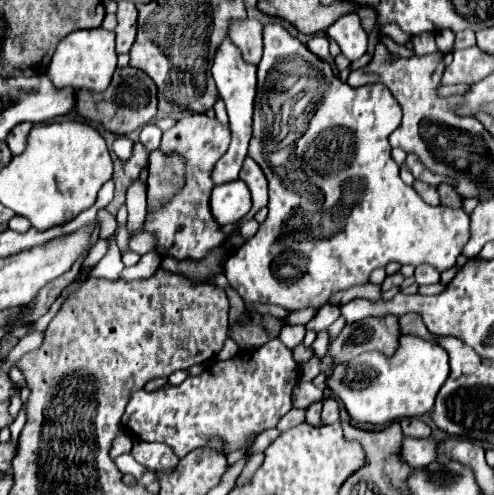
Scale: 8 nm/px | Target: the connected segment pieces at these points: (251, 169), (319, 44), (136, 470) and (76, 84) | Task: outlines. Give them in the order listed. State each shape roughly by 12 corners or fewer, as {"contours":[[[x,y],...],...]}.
{"contours":[[[248,156],[240,170],[252,194],[251,211],[240,226],[268,204],[268,182],[260,166]],[[312,36],[306,46],[318,58],[328,60],[328,38]],[[130,453],[120,455],[114,462],[120,472],[130,472],[140,478],[148,470]],[[114,32],[62,38],[46,74],[102,92],[116,70]]]}

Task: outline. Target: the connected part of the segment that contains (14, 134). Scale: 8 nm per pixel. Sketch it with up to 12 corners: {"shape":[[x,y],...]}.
{"shape":[[22,122],[6,136],[12,154],[26,148],[30,122]]}

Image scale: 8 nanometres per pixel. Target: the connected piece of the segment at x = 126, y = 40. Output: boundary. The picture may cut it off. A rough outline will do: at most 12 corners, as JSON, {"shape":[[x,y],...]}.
{"shape":[[118,2],[116,52],[128,54],[136,40],[138,10]]}

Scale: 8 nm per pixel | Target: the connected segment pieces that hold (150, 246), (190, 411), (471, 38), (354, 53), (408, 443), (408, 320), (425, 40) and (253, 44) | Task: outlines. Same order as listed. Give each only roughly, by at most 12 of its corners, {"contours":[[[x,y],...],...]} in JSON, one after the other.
{"contours":[[[144,232],[130,239],[127,252],[154,251],[156,238]],[[280,340],[134,392],[128,436],[230,454],[292,408]],[[470,30],[458,32],[454,50],[470,48],[476,44],[476,36]],[[356,12],[340,16],[326,34],[354,62],[368,34]],[[404,438],[402,460],[410,468],[426,468],[436,460],[436,442]],[[404,314],[400,318],[402,334],[416,334],[432,340],[418,314]],[[430,32],[414,36],[416,54],[432,54],[436,50]],[[254,18],[234,20],[229,38],[248,64],[262,56],[262,24]]]}

